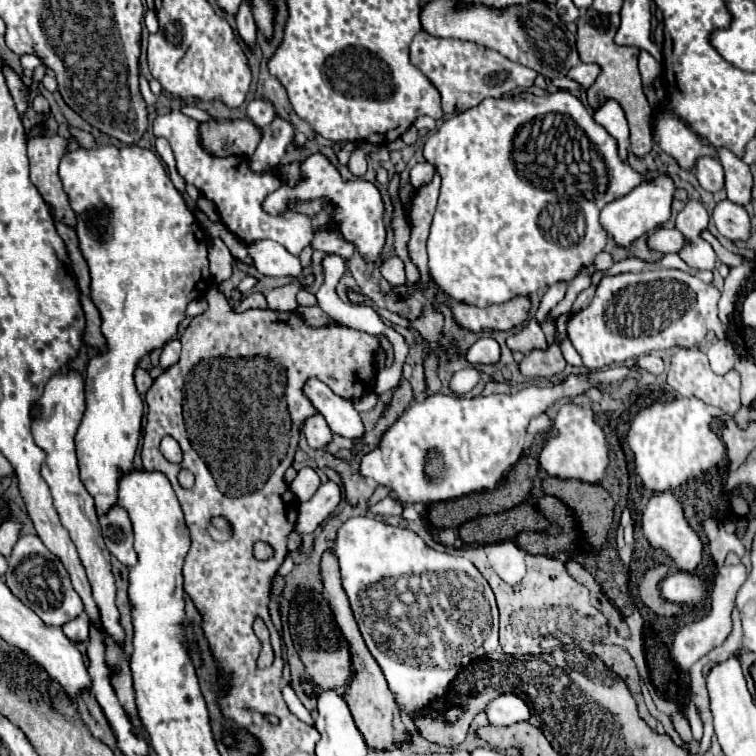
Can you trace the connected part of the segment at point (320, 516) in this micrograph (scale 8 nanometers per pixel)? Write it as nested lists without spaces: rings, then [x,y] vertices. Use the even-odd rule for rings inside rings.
[[[324,483],[314,493],[312,499],[306,503],[300,503],[298,507],[298,519],[296,519],[296,531],[298,533],[312,533],[340,503],[340,487],[336,483]]]

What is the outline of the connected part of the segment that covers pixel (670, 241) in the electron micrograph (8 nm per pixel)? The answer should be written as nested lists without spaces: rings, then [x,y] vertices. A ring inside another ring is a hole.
[[[654,229],[652,233],[646,235],[646,243],[650,251],[658,253],[680,253],[682,247],[688,243],[688,239],[678,231],[678,229]]]

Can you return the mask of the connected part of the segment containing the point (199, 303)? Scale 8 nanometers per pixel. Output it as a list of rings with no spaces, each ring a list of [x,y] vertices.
[[[204,297],[193,300],[186,308],[185,315],[194,318],[202,314],[208,308],[208,303]]]

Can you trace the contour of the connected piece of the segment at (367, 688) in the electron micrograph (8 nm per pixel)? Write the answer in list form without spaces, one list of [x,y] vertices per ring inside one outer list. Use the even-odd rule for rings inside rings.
[[[326,551],[322,555],[322,563],[320,563],[320,575],[322,575],[322,581],[324,581],[324,591],[328,593],[328,603],[330,603],[330,609],[334,613],[334,619],[344,635],[344,639],[348,641],[348,649],[350,649],[350,659],[352,659],[352,675],[350,675],[350,681],[346,687],[342,687],[342,695],[352,711],[352,717],[356,721],[356,727],[360,729],[360,733],[364,735],[366,739],[366,745],[374,747],[374,749],[386,749],[394,743],[400,743],[400,741],[406,741],[408,735],[406,735],[406,727],[404,723],[400,721],[400,713],[398,713],[398,705],[394,703],[394,695],[392,691],[388,689],[386,685],[386,679],[382,675],[382,671],[378,669],[378,663],[374,661],[374,657],[370,655],[370,651],[366,649],[364,645],[364,639],[358,631],[358,625],[356,625],[356,619],[352,615],[352,609],[350,609],[350,603],[348,603],[348,597],[342,589],[342,583],[340,583],[340,569],[338,569],[338,559],[332,551]]]

